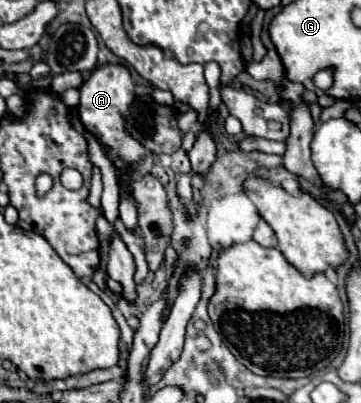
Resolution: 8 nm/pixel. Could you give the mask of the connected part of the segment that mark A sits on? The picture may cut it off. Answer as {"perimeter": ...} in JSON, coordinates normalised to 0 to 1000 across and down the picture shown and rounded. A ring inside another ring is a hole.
{"perimeter":[[[285,159],[258,174],[252,194],[224,208],[224,253],[213,263],[219,288],[241,328],[263,333],[280,352],[280,362],[296,362],[302,372],[291,387],[313,402],[319,417],[346,417],[352,407],[380,407],[402,392],[402,362],[374,347],[352,328],[352,293],[357,288],[357,263],[374,248],[374,208],[363,199],[363,184],[346,164],[319,164],[319,159]]]}

